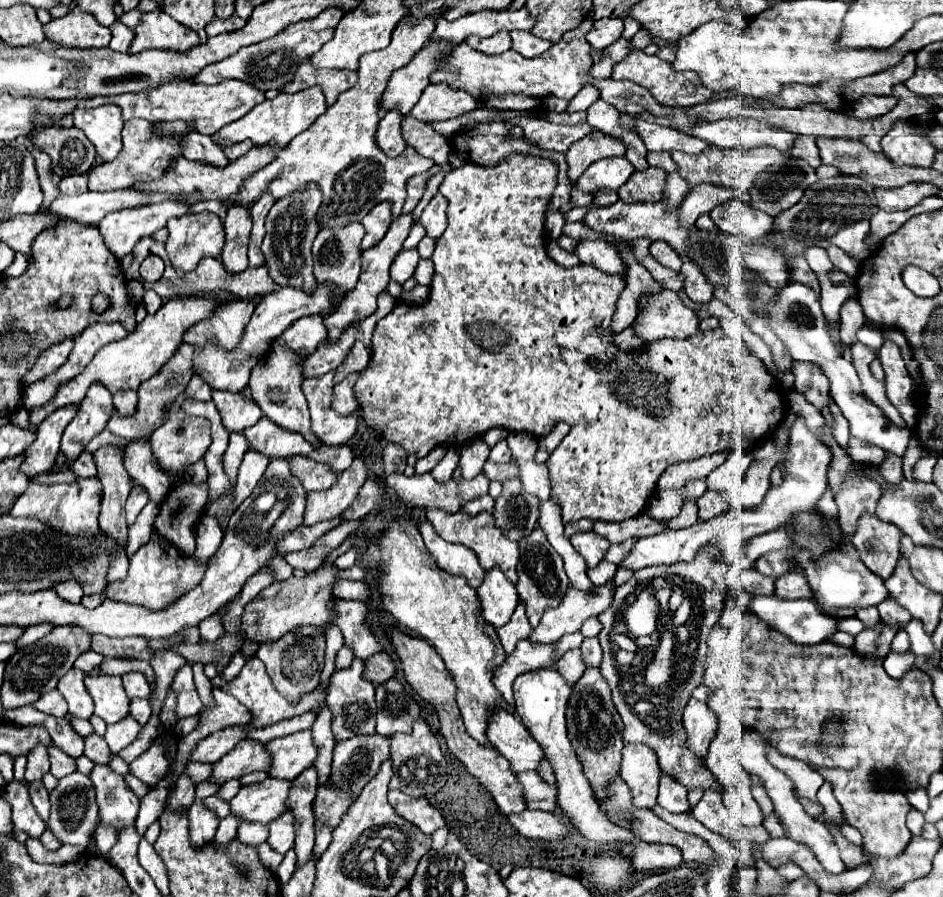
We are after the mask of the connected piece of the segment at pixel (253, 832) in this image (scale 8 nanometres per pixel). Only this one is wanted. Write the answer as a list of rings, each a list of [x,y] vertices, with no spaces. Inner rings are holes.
[[[241,823],[239,831],[237,831],[237,839],[245,845],[261,845],[267,841],[267,825],[263,823]]]

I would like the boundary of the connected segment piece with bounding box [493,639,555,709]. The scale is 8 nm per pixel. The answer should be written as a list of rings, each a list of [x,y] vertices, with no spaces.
[[[523,639],[517,643],[517,649],[507,655],[503,665],[495,671],[493,685],[501,693],[503,701],[513,709],[511,699],[511,685],[513,681],[527,671],[537,671],[541,667],[549,667],[555,657],[555,645],[535,645],[529,639]]]

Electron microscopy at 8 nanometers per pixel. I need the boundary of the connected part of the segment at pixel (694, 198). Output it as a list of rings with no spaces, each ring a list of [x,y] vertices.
[[[695,185],[687,193],[685,201],[681,203],[681,225],[685,228],[695,224],[697,218],[703,213],[709,213],[713,207],[725,203],[727,199],[741,199],[747,201],[747,193],[737,189],[713,187],[713,185]]]

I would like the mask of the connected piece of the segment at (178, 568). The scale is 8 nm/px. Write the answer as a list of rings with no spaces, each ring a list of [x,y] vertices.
[[[153,533],[151,541],[143,545],[131,559],[129,559],[129,573],[125,579],[107,585],[105,595],[113,601],[129,603],[129,605],[145,605],[145,609],[163,609],[169,601],[175,601],[189,589],[197,587],[203,579],[207,565],[197,563],[193,557],[181,553],[177,547],[169,545],[163,537]]]

